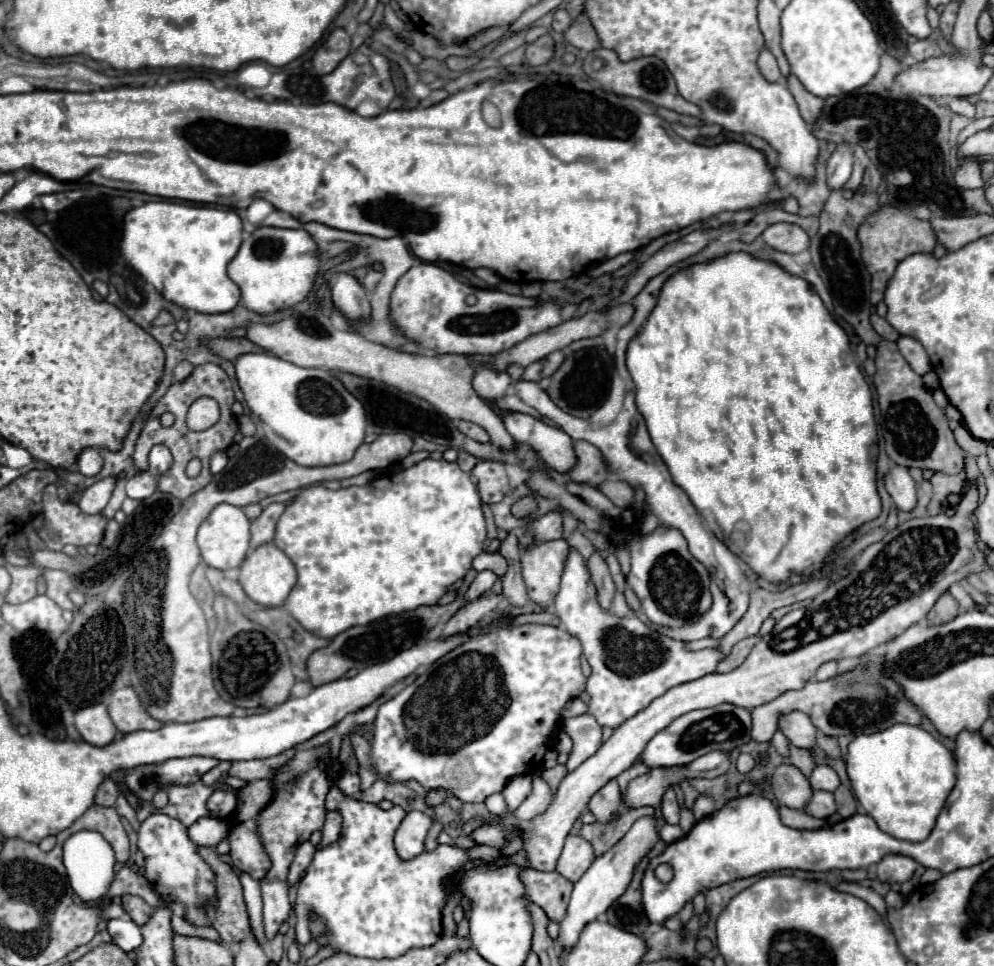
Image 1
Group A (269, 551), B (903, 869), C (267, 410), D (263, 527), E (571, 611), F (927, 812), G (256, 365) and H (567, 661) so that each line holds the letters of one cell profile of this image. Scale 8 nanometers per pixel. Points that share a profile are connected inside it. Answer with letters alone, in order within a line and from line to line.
A
B
C G
D
E
F
H

